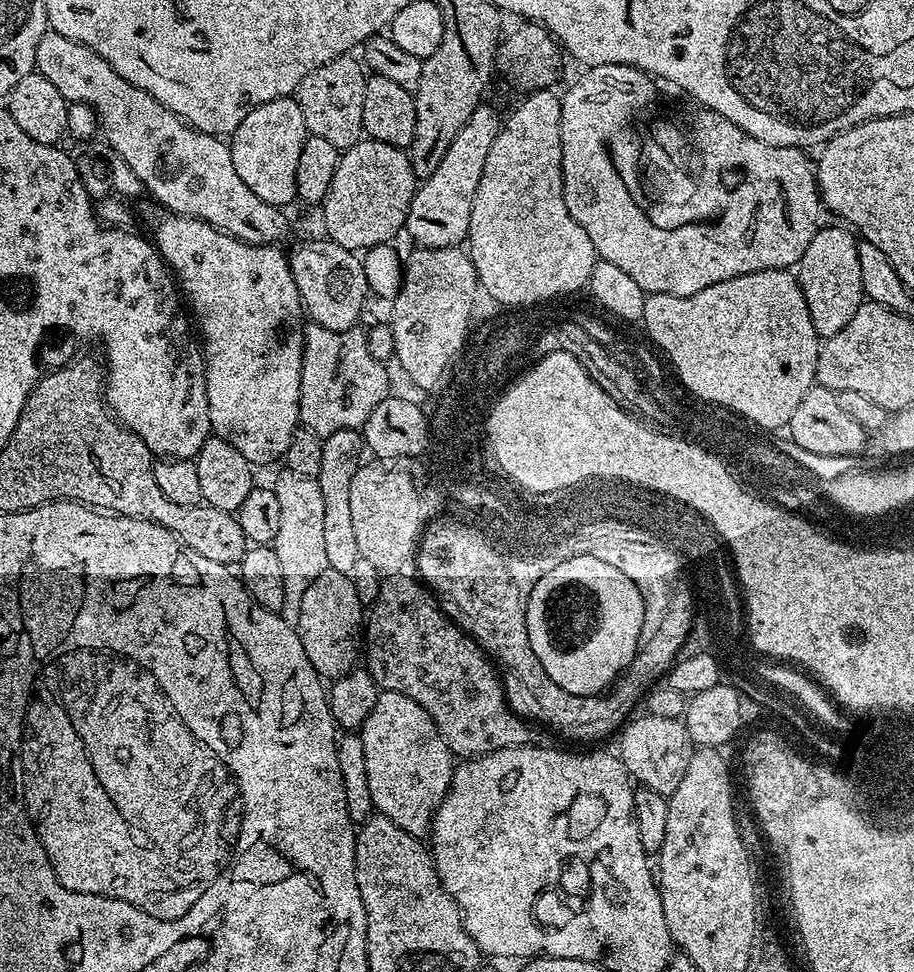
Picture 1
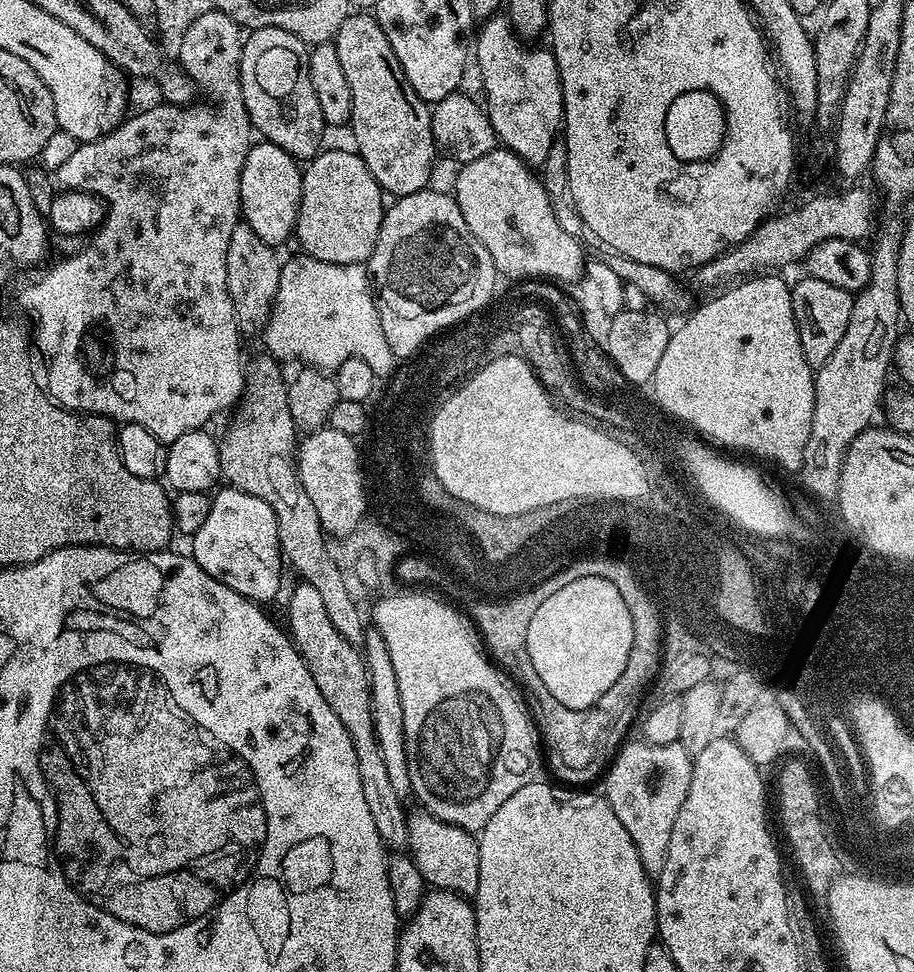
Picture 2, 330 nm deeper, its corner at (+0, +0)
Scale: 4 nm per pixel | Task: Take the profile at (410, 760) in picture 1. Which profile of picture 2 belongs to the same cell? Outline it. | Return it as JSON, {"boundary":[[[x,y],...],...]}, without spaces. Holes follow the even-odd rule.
{"boundary":[[[423,810],[413,811],[408,818],[408,848],[425,885],[442,892],[453,892],[465,898],[475,897],[478,890],[479,839],[473,833],[442,822]]]}

